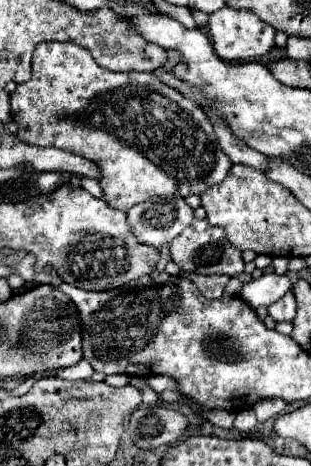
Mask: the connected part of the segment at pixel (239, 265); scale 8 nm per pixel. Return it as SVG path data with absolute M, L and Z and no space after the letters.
M194 220L178 238L174 238L174 242L170 242L170 256L172 262L176 262L182 270L194 274L204 274L204 276L226 274L232 278L244 272L242 252L226 240L222 228L210 226L206 220Z

